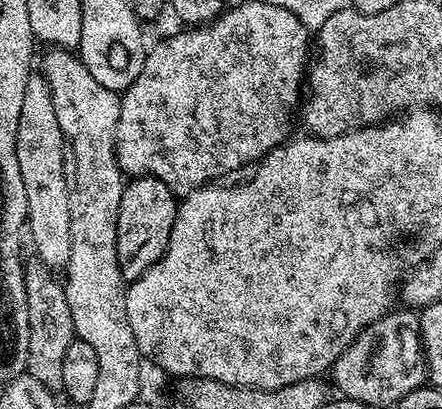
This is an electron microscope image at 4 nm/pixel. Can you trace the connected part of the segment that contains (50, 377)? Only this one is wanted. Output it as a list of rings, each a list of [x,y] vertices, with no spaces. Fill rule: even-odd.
[[[38,259],[29,260],[24,266],[26,303],[28,304],[28,367],[27,376],[38,379],[47,389],[62,390],[62,359],[66,347],[76,337],[74,319],[70,319],[70,303],[66,303],[63,280]]]

